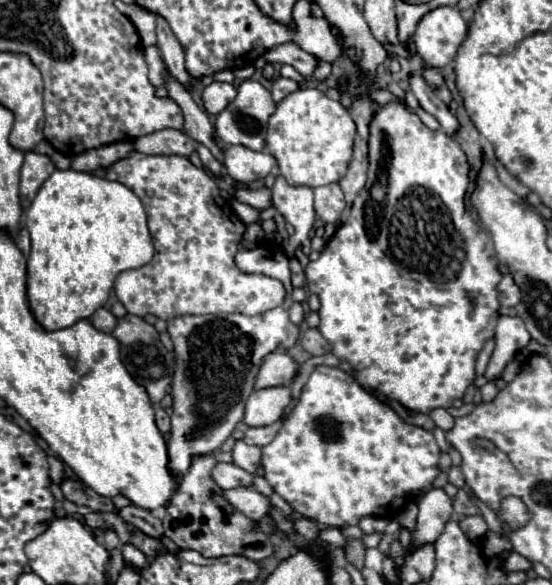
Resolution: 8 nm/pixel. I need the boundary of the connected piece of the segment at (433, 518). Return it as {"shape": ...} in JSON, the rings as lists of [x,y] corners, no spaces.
{"shape":[[[434,487],[418,501],[418,509],[420,511],[416,519],[416,531],[412,533],[412,545],[434,543],[452,515],[452,499],[444,489]]]}

